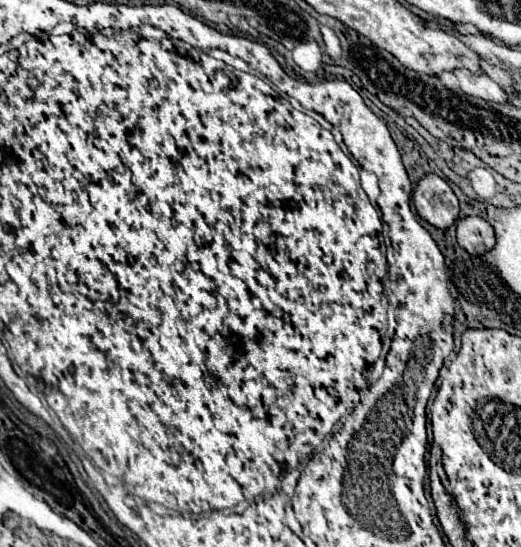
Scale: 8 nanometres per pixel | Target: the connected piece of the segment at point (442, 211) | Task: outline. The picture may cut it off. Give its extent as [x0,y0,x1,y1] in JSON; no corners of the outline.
[413,173,459,229]

